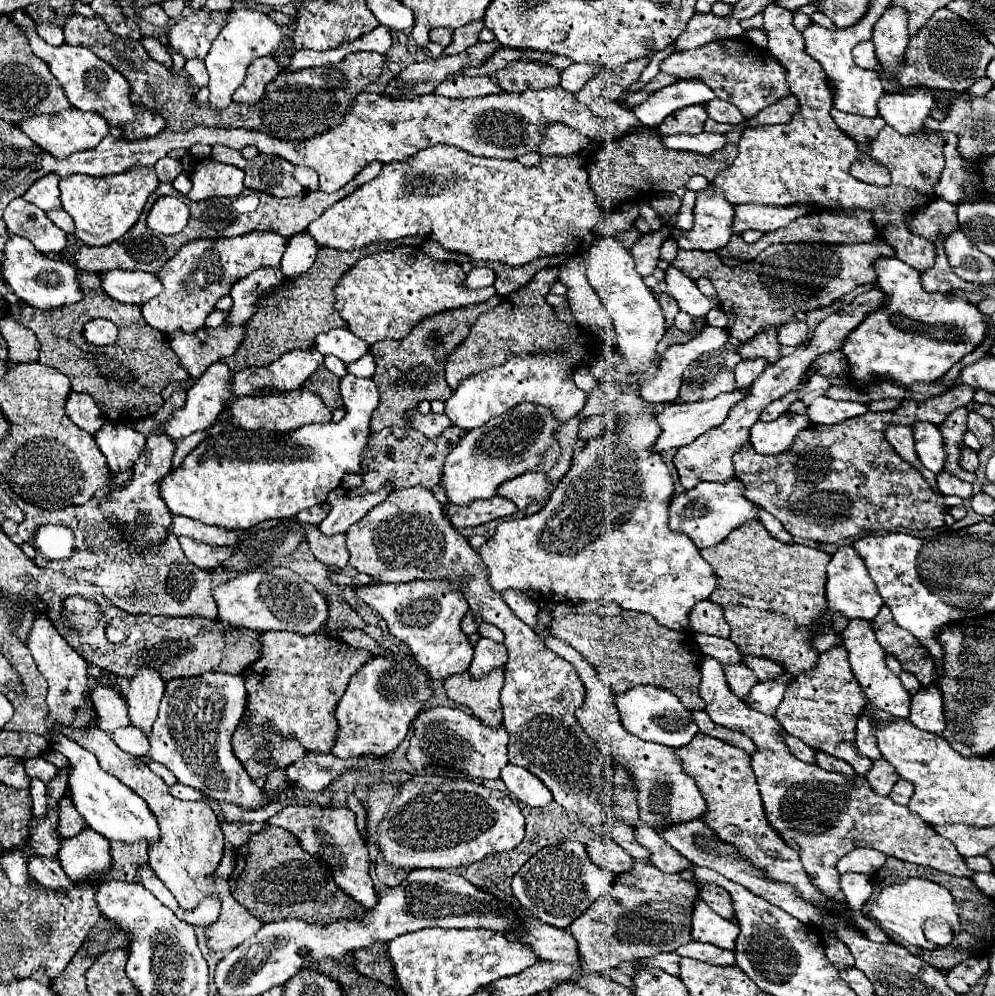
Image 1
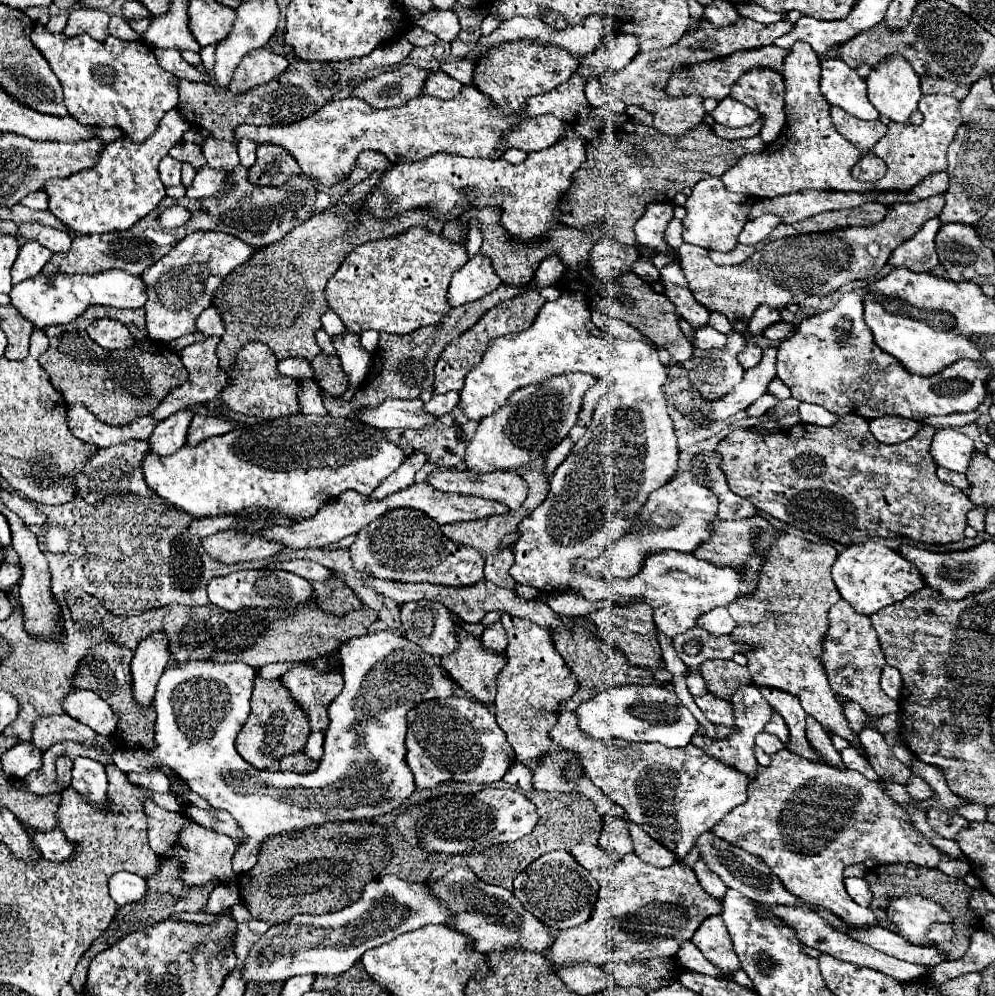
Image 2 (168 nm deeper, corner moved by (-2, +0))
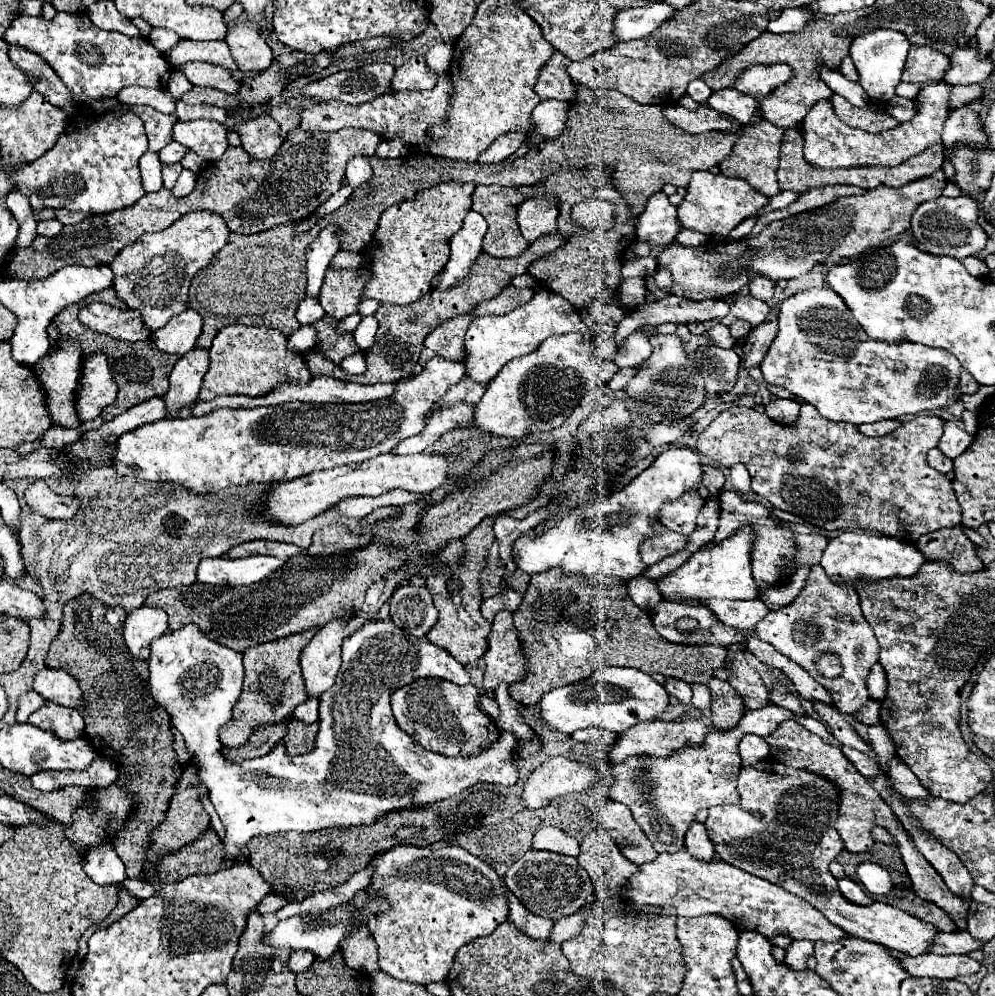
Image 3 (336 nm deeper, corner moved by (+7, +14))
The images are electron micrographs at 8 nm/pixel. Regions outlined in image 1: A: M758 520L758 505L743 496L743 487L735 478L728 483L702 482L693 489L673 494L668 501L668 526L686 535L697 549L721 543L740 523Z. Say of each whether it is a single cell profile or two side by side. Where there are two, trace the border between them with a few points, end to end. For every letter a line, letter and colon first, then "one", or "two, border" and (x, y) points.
A: one

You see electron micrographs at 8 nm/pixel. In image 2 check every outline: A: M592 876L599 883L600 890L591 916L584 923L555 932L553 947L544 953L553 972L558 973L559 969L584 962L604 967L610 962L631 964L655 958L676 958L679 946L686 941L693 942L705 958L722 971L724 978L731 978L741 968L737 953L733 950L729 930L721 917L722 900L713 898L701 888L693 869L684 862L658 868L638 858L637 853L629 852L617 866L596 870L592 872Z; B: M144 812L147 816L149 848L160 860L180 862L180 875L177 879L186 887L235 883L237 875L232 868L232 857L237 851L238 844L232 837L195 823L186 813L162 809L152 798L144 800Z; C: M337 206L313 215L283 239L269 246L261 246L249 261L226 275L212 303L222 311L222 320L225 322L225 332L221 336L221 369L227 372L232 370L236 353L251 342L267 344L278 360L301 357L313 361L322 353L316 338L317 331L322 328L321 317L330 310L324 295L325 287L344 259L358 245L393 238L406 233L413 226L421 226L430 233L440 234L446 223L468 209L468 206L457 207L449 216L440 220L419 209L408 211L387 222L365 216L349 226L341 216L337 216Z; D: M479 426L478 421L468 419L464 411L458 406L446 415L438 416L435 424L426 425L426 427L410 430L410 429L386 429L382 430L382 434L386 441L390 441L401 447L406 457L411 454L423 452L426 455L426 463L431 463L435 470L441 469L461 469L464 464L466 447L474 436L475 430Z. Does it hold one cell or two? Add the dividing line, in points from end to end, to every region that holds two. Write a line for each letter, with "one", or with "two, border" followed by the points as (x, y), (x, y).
A: two, border (720, 914), (711, 914), (694, 931), (690, 940)
B: one
C: one
D: one

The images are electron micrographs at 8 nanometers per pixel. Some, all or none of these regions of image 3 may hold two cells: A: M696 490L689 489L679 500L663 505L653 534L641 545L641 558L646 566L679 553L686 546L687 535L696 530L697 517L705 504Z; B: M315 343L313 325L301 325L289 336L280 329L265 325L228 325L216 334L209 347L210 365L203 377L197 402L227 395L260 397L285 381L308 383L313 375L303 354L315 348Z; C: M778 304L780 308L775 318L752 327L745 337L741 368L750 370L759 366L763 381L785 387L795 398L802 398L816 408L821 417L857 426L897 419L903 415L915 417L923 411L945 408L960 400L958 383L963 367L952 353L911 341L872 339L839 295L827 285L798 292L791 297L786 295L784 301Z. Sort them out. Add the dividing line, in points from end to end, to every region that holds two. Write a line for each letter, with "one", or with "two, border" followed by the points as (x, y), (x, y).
A: two, border (658, 523), (672, 530), (686, 535)
B: two, border (287, 336), (286, 345), (291, 350), (302, 354)
C: two, border (775, 318), (777, 324), (776, 333), (759, 362), (759, 366)

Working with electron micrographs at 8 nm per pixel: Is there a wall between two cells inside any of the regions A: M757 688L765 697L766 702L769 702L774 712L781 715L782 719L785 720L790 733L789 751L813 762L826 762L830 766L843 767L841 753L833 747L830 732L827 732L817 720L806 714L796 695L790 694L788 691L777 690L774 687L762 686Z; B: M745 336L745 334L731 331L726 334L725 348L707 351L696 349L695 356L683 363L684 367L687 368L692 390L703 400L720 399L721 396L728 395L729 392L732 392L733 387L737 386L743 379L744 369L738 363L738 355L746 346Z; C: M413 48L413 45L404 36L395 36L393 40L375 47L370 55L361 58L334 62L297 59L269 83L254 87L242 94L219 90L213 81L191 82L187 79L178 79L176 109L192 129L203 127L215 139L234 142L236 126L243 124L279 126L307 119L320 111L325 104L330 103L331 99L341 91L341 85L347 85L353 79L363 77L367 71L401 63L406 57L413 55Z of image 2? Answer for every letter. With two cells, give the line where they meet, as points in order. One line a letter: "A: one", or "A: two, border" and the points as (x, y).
A: two, border (808, 716), (805, 719), (805, 735), (808, 744), (823, 761)
B: one
C: one

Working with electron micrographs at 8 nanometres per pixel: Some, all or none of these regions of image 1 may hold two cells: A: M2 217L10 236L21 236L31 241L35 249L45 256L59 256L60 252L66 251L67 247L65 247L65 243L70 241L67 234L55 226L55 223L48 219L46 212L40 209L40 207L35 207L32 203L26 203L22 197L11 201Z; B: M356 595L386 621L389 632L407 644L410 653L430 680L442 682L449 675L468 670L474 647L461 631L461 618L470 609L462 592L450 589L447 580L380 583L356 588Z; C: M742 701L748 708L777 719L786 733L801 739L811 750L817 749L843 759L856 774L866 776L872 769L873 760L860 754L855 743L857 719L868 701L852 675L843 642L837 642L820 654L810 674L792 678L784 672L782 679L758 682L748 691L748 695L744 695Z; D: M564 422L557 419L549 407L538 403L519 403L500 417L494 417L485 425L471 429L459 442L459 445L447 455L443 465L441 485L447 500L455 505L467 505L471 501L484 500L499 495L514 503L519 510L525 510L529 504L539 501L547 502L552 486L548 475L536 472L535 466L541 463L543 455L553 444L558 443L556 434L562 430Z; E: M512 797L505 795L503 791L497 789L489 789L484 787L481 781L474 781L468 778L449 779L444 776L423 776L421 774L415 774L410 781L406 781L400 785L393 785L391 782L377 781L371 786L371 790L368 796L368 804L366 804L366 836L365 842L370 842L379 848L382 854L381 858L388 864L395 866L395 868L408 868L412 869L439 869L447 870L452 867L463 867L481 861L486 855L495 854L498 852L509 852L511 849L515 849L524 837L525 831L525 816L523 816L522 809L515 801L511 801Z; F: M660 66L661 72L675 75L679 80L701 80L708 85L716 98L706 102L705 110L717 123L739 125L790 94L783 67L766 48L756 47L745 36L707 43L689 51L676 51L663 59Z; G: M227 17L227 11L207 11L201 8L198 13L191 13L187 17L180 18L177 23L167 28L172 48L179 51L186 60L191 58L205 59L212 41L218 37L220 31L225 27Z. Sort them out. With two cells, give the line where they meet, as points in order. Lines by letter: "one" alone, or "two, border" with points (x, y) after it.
A: one
B: one
C: two, border (792, 678), (783, 693), (774, 716)
D: two, border (534, 470), (505, 480), (496, 489), (496, 493)
E: one
F: two, border (716, 98), (728, 100), (745, 120)
G: one

